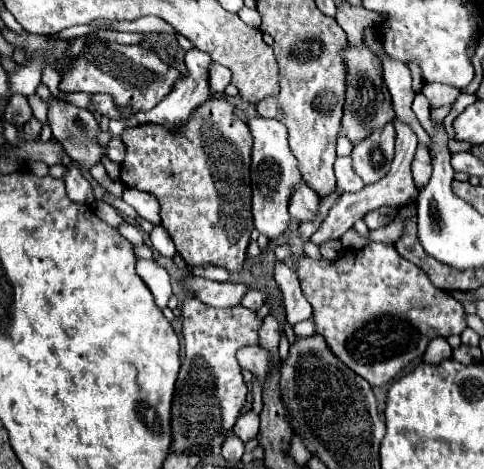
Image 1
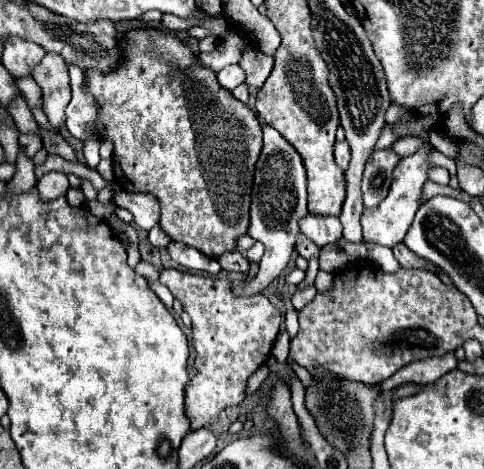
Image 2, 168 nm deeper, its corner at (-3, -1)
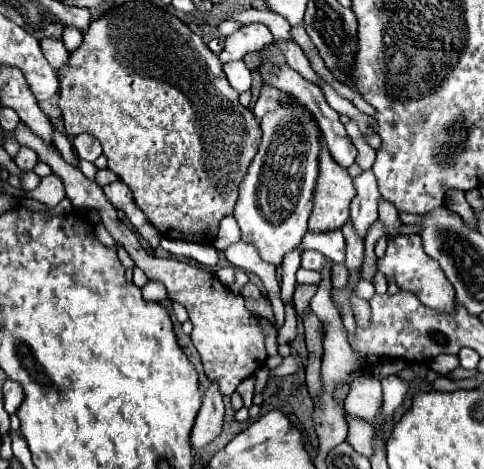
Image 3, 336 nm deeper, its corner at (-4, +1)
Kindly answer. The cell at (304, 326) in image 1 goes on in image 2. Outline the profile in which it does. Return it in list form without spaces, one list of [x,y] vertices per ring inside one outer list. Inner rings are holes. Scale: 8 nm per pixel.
[[[284,331],[277,336],[271,355],[274,356],[278,362],[286,362],[289,354],[290,341],[291,339],[287,331]]]

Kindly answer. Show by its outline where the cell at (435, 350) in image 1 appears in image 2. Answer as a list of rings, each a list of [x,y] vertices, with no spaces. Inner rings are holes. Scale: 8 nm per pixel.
[[[446,354],[446,356],[440,356],[440,358],[434,356],[434,358],[410,362],[408,366],[400,368],[394,376],[384,380],[380,384],[380,390],[392,390],[392,388],[398,388],[400,384],[406,384],[406,382],[432,384],[438,378],[442,378],[444,374],[448,374],[450,370],[454,370],[456,364],[458,364],[458,360],[454,358],[454,354]]]

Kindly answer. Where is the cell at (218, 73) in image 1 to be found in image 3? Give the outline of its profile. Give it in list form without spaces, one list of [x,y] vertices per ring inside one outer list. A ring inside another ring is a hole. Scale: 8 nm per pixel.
[[[227,62],[223,64],[223,72],[229,80],[229,84],[241,94],[241,92],[247,92],[251,88],[251,72],[247,68],[245,62]]]

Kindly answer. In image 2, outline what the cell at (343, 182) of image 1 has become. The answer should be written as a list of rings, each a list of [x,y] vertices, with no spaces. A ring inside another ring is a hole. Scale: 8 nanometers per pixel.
[[[338,140],[336,144],[334,144],[334,158],[336,158],[336,164],[342,168],[342,170],[346,170],[348,168],[348,162],[350,162],[350,146],[348,146],[348,142],[346,140]]]

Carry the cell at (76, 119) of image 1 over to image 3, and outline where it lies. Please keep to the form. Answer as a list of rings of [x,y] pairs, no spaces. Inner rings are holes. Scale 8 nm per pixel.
[[[45,38],[45,40],[41,40],[41,50],[43,50],[45,58],[49,60],[49,64],[51,64],[51,68],[53,68],[55,72],[59,72],[59,70],[67,64],[69,52],[67,52],[67,48],[63,46],[61,40]]]

